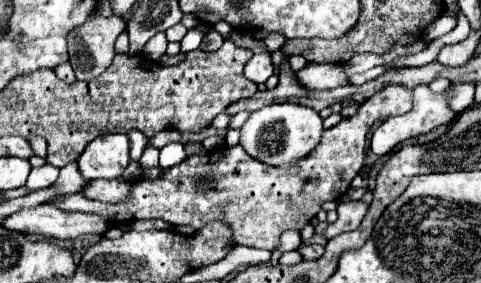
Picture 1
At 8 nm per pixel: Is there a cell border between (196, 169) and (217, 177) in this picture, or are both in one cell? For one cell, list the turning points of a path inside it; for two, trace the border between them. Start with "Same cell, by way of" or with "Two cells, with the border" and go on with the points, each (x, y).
Same cell, by way of (207, 171)

